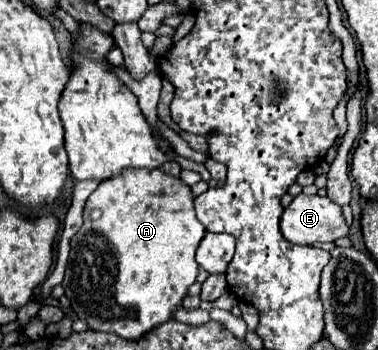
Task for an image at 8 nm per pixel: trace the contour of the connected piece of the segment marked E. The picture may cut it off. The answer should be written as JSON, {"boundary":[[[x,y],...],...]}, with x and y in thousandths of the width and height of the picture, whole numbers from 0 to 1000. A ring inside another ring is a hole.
{"boundary":[[[791,554],[775,566],[775,577],[754,594],[754,606],[743,617],[743,663],[770,697],[828,703],[833,691],[886,691],[892,680],[918,674],[923,646],[913,640],[913,623],[902,611],[902,589],[876,577],[865,560]]]}

